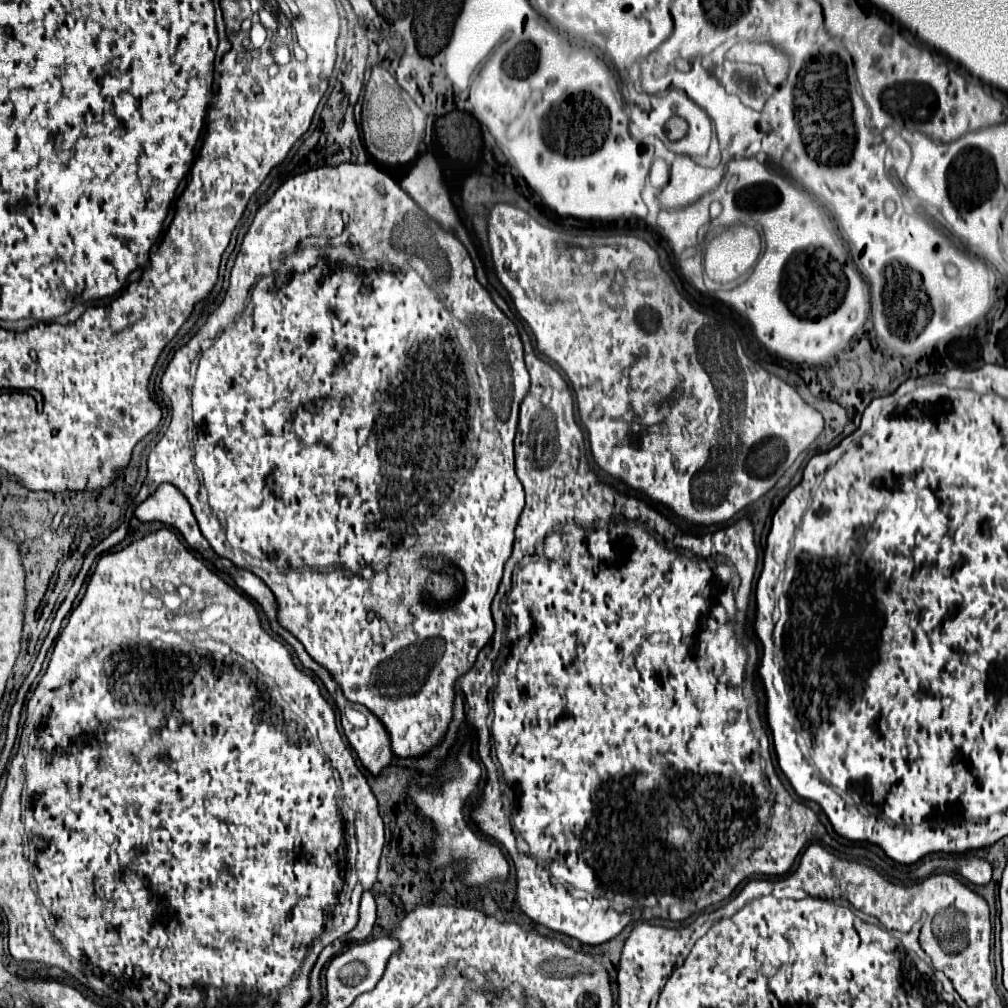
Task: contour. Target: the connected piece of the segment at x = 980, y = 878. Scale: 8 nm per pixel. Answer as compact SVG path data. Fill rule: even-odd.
M960 858L956 862L956 872L978 886L986 886L992 880L992 866L982 858Z

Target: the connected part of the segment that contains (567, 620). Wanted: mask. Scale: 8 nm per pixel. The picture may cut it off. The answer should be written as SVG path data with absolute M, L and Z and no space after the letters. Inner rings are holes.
M476 257L476 258L474 258L474 265L475 265L475 270L476 270L476 278L477 278L477 280L478 280L478 281L479 281L479 283L480 283L480 284L481 284L481 285L482 285L482 286L483 286L483 287L485 287L485 288L486 288L486 289L487 289L487 290L488 290L488 291L489 291L489 293L490 293L490 295L491 295L491 297L492 297L492 299L493 299L493 301L494 301L494 302L496 302L496 304L498 304L498 306L500 306L500 308L502 308L502 310L504 310L504 314L506 314L506 316L508 316L508 318L510 318L510 320L512 320L512 322L514 322L514 324L516 324L516 326L518 326L518 332L520 332L520 338L522 338L522 342L524 342L524 360L526 360L526 366L528 366L528 372L530 372L530 390L528 390L528 396L530 396L530 400L532 400L532 398L534 398L534 400L536 400L536 404L520 404L520 420L518 420L518 434L516 434L516 474L518 474L518 478L520 478L520 482L522 482L522 486L524 486L524 490L526 490L526 506L524 506L524 510L522 510L522 516L520 516L520 522L518 522L518 526L516 526L516 542L514 542L514 552L512 552L512 558L510 558L510 560L508 560L508 562L506 562L506 564L505 564L505 567L504 567L504 571L503 571L503 577L502 577L502 580L501 580L501 583L500 583L500 585L499 585L499 587L498 587L498 591L497 591L497 594L496 594L496 596L495 596L495 598L494 598L494 599L493 599L493 602L492 602L492 606L491 606L491 610L492 610L492 616L493 616L493 619L494 619L494 623L495 623L495 632L496 632L496 622L500 622L500 624L502 624L502 634L500 634L500 640L492 640L492 641L491 641L491 642L490 642L490 643L489 643L489 644L490 644L490 646L492 646L492 644L498 644L498 654L499 654L499 653L500 653L500 656L498 656L498 660L496 660L496 666L498 666L498 684L496 684L496 686L494 686L494 692L492 692L492 708L494 708L494 722L492 722L492 738L494 738L494 748L496 748L496 758L498 758L498 766L502 766L502 770L500 770L500 769L499 769L499 767L498 767L498 766L497 766L497 765L495 765L495 764L494 764L494 762L493 762L493 760L490 760L490 753L491 753L491 747L492 747L492 746L491 746L491 744L490 744L490 742L489 742L489 741L490 741L490 740L489 740L489 739L487 739L487 740L488 740L488 743L487 743L487 744L486 744L486 742L482 742L482 740L484 740L484 738L480 738L480 746L479 746L479 756L480 756L480 759L481 759L481 761L482 761L482 762L483 762L483 763L484 763L484 766L485 766L485 768L486 768L486 771L487 771L487 777L488 777L488 784L486 784L486 788L484 788L484 796L482 796L482 802L480 802L480 808L478 808L478 810L474 810L474 814L472 814L472 818L474 818L474 820L476 820L476 822L478 822L478 826L480 826L480 830L482 830L482 832L484 832L484 834L488 834L488 836L492 836L492 838L494 838L494 840L496 840L496 842L500 842L500 844L502 844L502 846L504 846L504 848L506 848L506 850L508 850L508 854L510 854L510 856L512 856L512 860L514 860L514 868L516 868L516 880L518 880L518 904L520 904L520 908L522 908L522 910L524 910L524 914L526 914L526 916L530 916L530 918L532 918L532 920L534 920L534 922L536 922L536 924L542 924L542 926L546 926L546 928L550 928L550 930L554 930L554 932L562 932L562 934L566 934L566 936L572 936L572 938L576 938L576 940L580 940L580 942L584 942L584 944L592 944L592 946L594 946L594 944L602 944L602 942L608 942L608 940L610 940L610 938L614 938L614 936L618 936L618 934L620 934L620 932L622 932L622 930L624 930L624 926L628 926L628 924L630 924L630 922L632 922L632 920L636 920L636 918L638 918L638 912L642 912L642 920L652 920L652 918L666 918L666 920L686 920L686 918L688 918L688 916L690 916L690 914L694 914L694 912L698 912L698 910L702 910L702 908L706 908L706 906L710 906L710 904L716 904L716 903L717 903L717 902L721 902L721 901L722 901L722 900L723 900L723 899L724 899L724 898L725 898L725 897L729 897L729 895L730 895L730 894L731 894L731 893L732 893L732 891L733 891L733 890L734 890L734 889L735 889L735 888L736 888L736 886L737 886L737 885L738 885L738 884L739 884L739 883L740 883L740 882L741 882L741 881L742 881L742 880L744 880L744 879L746 879L746 878L750 878L750 876L754 876L754 874L764 874L764 876L782 876L782 874L786 874L786 872L788 872L788 870L790 870L790 868L792 868L792 864L794 864L794 860L796 860L796 856L798 856L798 852L800 852L800 850L802 850L802 848L804 848L804 846L808 846L808 844L810 844L810 842L812 842L812 840L822 840L822 838L824 838L824 834L826 834L826 828L824 828L824 826L822 826L822 824L820 824L820 822L818 822L818 818L816 818L816 814L814 814L814 812L812 812L812 810L810 810L810 808L808 808L808 806L804 806L804 804L800 804L800 802L796 802L796 800L792 800L792 796L790 796L790 794L788 794L788 792L786 792L786 790L784 790L784 786L782 786L782 785L783 785L783 784L780 784L780 782L781 782L781 781L780 781L780 779L779 779L779 777L778 777L778 778L774 778L774 777L776 777L776 776L777 776L777 774L776 774L776 775L775 775L775 773L776 773L776 772L775 772L775 770L774 770L774 767L773 767L773 764L770 764L770 753L769 753L769 740L768 740L768 732L767 732L767 728L766 728L766 727L764 727L764 725L763 725L763 723L762 723L762 721L761 721L761 717L760 717L760 713L759 713L759 706L758 706L758 700L757 700L757 697L756 697L756 695L755 695L755 685L756 685L756 679L758 679L758 676L757 676L757 674L756 674L756 673L755 673L755 672L754 672L754 671L757 671L757 666L758 666L758 663L759 663L759 658L758 658L758 657L759 657L759 651L758 651L758 650L756 650L756 649L757 649L757 645L756 645L756 644L755 644L755 643L754 643L754 642L747 642L747 641L752 641L752 639L751 639L751 638L749 638L749 637L748 637L748 636L747 636L747 634L740 634L740 633L746 633L746 632L745 632L745 627L744 627L744 626L745 626L745 625L747 625L747 624L748 624L748 620L747 620L747 618L746 618L746 612L747 612L747 607L748 607L748 602L749 602L749 596L750 596L750 593L751 593L751 589L752 589L752 580L753 580L753 578L754 578L754 573L755 573L755 570L756 570L756 565L757 565L757 559L758 559L758 548L757 548L757 546L756 546L756 544L755 544L755 541L754 541L754 529L753 529L753 526L752 526L752 523L751 523L751 522L750 522L750 521L749 521L749 520L748 520L748 519L747 519L747 518L744 518L744 520L742 520L742 521L739 521L739 522L738 522L738 523L737 523L737 525L738 525L738 526L740 526L740 528L734 528L734 526L732 526L732 528L728 528L728 530L726 530L726 532L725 532L725 530L723 530L723 529L721 529L721 530L717 530L717 531L716 531L716 532L715 532L715 533L714 533L714 534L708 534L708 535L707 535L707 536L704 536L704 537L702 537L702 536L701 536L701 537L700 537L700 536L698 536L698 535L696 535L696 534L693 534L693 533L686 533L686 532L685 532L685 531L681 531L681 532L680 532L680 530L678 530L678 528L676 528L676 526L672 526L672 524L670 524L670 522L668 522L668 520L666 520L666 518L664 518L664 516L662 516L662 514L660 514L660 512L656 512L656 510L654 510L654 508L650 508L650 506L648 506L648 504L646 504L646 502L644 502L644 500L638 500L638 498L632 498L632 496L624 496L624 494L618 494L618 492L616 492L616 490L614 490L614 488L612 488L612 486L608 486L608 484L604 484L604 482L602 482L602 480L598 480L598 476L596 476L596 474L594 474L594 472L592 472L592 470L590 470L590 468L588 468L588 464L586 464L586 448L584 448L584 436L582 436L582 430L580 430L580 426L578 426L578 424L576 424L576 422L574 422L574 412L572 412L572 396L570 396L570 390L568 390L568 386L566 386L566 382L564 382L564 380L562 380L562 376L560 376L560 374L558 374L558 372L556 372L556 370L554 370L554 368L552 368L552 366L550 366L550 364L546 364L546 362L542 362L542 360L540 360L540 358L538 358L538 356L536 356L536 354L534 354L534 350L532 350L532 344L530 344L530 338L528 338L528 334L526 334L526 332L524 332L524 330L522 330L522 320L518 320L518 314L516 314L516 312L514 312L514 310L510 310L510 308L508 308L508 306L506 306L506 300L504 300L504 298L502 298L502 294L500 294L500 288L498 288L498 286L496 286L496 292L494 292L494 286L490 286L490 282L488 282L488 278L486 278L486 272L484 272L484 265L483 265L483 262L482 262L482 260L481 260L481 259L480 259L480 258L478 258L478 257ZM526 556L530 556L530 562L528 562L528 564L526 564L526 566L522 566L522 568L520 568L520 566L518 566L518 564L520 564L520 562L522 562L522 560L524 560L524 558L526 558ZM509 590L510 590L510 598L508 598L508 604L510 604L510 616L508 616L508 630L506 630L506 624L507 624L507 616L506 616L506 612L505 612L505 599L504 599L504 598L501 598L501 597L503 597L503 596L504 596L504 595L506 595L506 593L507 593L507 592L508 592L508 591L509 591ZM768 768L772 768L772 774L774 774L774 775L772 775L772 774L770 774L770 776L768 776L768 782L772 782L772 790L776 790L776 802L774 802L774 795L773 795L773 792L770 792L770 784L766 784L766 778L764 778L764 774L762 774L762 770L764 770L764 772L768 772ZM500 774L502 774L502 778L504 778L504 782L506 782L506 786L508 786L508 790L510 790L510 788L512 788L512 792L514 792L514 800L516 800L516 812L514 812L514 814L512 814L512 820L514 820L514 824L516 824L516 828L518 828L518 834L520 834L520 836L522 836L522 840L524 840L524 842L526 842L526 844L528 844L528 852L522 852L522 850L518 850L518 842L516 842L516 834L514 834L514 828L512 828L512 824L510 824L510 818L508 818L508 816L506 816L506 814L504 814L504 808L502 808L502 794L500 794L500 788L498 788L498 778L500 778Z

